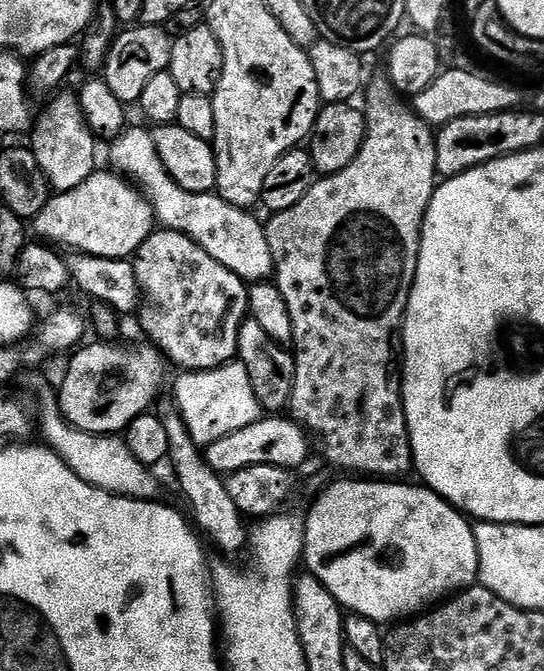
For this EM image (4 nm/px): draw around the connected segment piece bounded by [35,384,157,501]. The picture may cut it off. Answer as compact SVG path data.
M48 384L37 386L36 412L39 431L40 428L44 431L43 443L55 452L62 462L66 462L66 466L74 470L74 474L78 474L80 480L101 488L103 492L111 492L113 496L128 496L132 500L157 499L156 480L148 473L151 472L149 465L138 462L138 458L130 454L128 443L119 435L95 436L92 433L95 431L85 430L83 427L69 423L58 403L58 392L55 387L52 389Z

